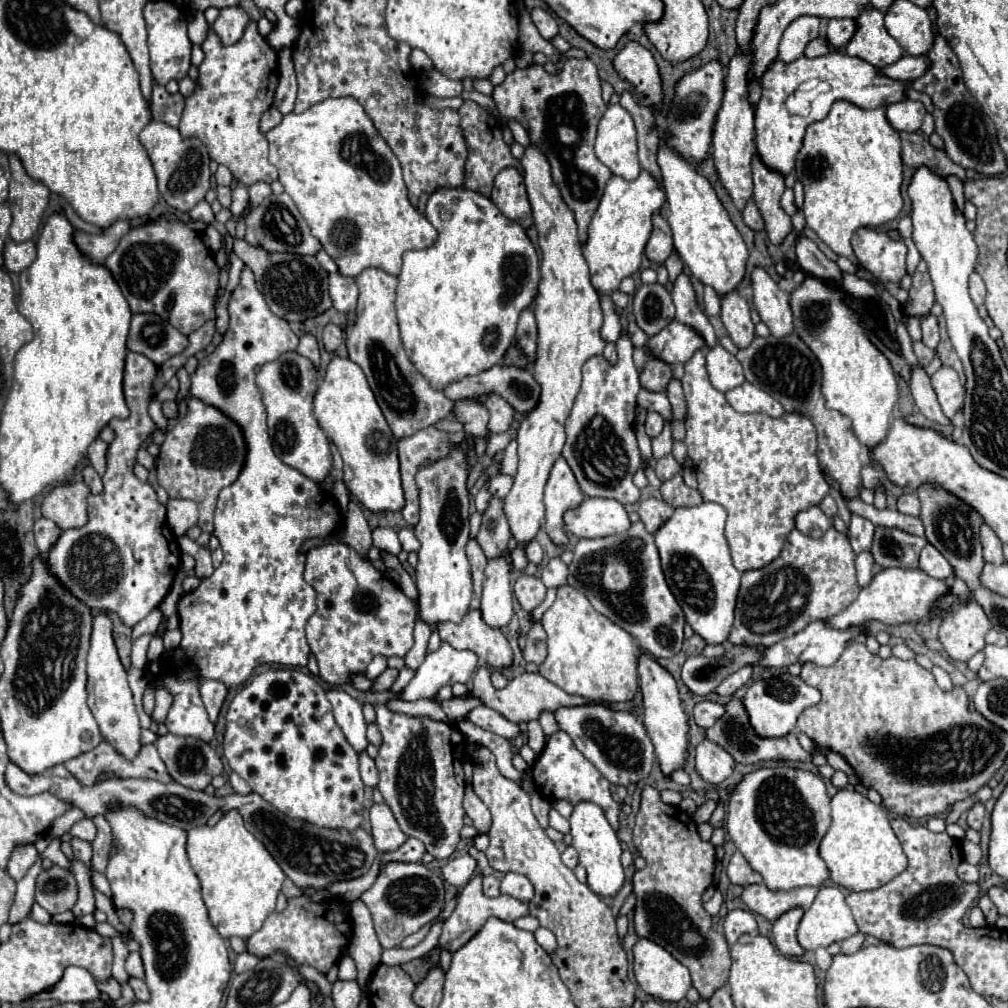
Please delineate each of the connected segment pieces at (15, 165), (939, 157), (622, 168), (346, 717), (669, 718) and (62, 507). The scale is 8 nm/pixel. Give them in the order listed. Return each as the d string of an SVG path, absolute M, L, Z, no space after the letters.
M8 155L8 159L10 159L10 171L12 171L10 195L8 195L8 207L12 211L10 239L14 243L22 243L36 235L42 223L42 215L48 207L50 191L46 185L26 175L16 155Z
M900 133L902 137L902 161L910 169L928 167L938 177L946 179L950 175L958 177L960 181L966 179L966 171L958 167L942 149L936 149L928 143L922 133Z
M610 105L598 123L594 145L596 157L618 177L636 179L640 175L636 131L630 113L620 105Z
M330 689L328 701L332 703L334 719L340 725L340 729L344 731L348 743L354 747L354 751L362 753L368 747L362 705L356 699L352 699L348 693L344 693L342 689Z
M640 655L638 659L638 679L640 679L640 689L644 695L644 727L648 737L654 743L656 759L660 763L660 769L666 777L672 775L672 771L682 769L686 759L688 759L688 715L682 709L682 701L678 697L676 681L674 677L656 663L654 657L650 655Z
M68 483L54 487L42 503L42 515L52 519L62 531L84 527L88 523L86 497L90 489L86 483Z

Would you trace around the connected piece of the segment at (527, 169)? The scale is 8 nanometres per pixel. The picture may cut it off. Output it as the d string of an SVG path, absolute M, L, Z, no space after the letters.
M530 145L520 161L522 161L522 167L524 167L524 181L526 181L528 199L530 199L534 223L536 223L536 229L538 229L538 243L540 243L540 251L542 251L542 263L540 263L542 279L540 279L540 285L538 285L538 295L534 299L534 313L536 313L536 321L538 321L538 357L536 357L536 363L532 367L534 377L542 387L542 393L540 393L538 407L534 407L534 411L530 411L526 415L526 419L520 421L520 429L518 429L518 437L516 437L518 439L518 459L520 459L520 463L518 463L518 473L514 477L514 487L510 489L510 493L504 499L504 513L506 513L510 533L516 541L516 545L526 549L528 543L540 531L540 525L544 523L542 493L544 493L544 485L548 481L550 469L552 469L554 461L560 457L564 441L566 441L564 423L566 423L566 419L570 415L570 409L574 405L574 399L580 391L580 381L582 381L580 369L590 357L600 355L606 343L602 343L602 337L600 337L600 327L602 327L600 299L598 299L596 289L590 283L588 265L586 265L586 259L582 255L582 247L578 243L574 213L566 207L558 187L554 187L554 181L550 179L550 165L546 163L546 157L538 151L538 147Z

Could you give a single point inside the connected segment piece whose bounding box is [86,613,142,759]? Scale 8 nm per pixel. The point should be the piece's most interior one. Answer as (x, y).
(109, 698)

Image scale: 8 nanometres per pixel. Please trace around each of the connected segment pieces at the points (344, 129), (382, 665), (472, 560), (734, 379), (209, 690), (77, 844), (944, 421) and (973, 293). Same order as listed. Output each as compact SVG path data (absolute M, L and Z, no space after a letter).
M326 99L300 115L288 113L278 127L266 133L266 139L270 143L268 159L278 169L284 191L294 199L302 217L308 221L312 235L338 265L340 275L354 279L364 269L376 267L396 277L402 267L404 251L426 249L438 239L438 231L410 205L396 155L378 135L374 123L356 99Z
M378 657L378 659L372 659L372 663L370 663L370 667L366 669L366 679L370 679L370 681L374 681L382 671L386 669L386 659L382 659L382 657Z
M470 539L470 541L468 541L466 553L468 553L468 563L470 563L470 579L472 579L472 601L470 601L470 607L468 607L468 610L478 609L482 594L482 579L484 579L484 569L486 569L488 559L486 559L486 555L482 555L482 549L478 547L476 539Z
M716 345L714 349L706 351L706 367L710 373L712 385L722 393L746 381L740 361L732 353L728 353L722 345Z
M204 681L202 687L200 687L200 693L202 693L202 701L206 705L206 711L208 711L208 717L210 721L216 725L218 721L218 713L222 709L222 703L226 699L226 685L220 683L220 681Z
M72 839L72 849L74 849L74 857L84 861L86 865L90 865L90 859L92 859L92 847L90 843L86 841L80 841L80 839Z
M922 367L912 369L912 379L910 379L910 391L916 401L916 407L922 411L922 415L934 423L940 425L950 425L950 419L942 413L940 403L936 399L936 393L930 385L930 377L924 373Z
M978 273L970 275L970 297L972 301L980 307L984 303L984 297L986 297L986 285L982 281L982 277Z

